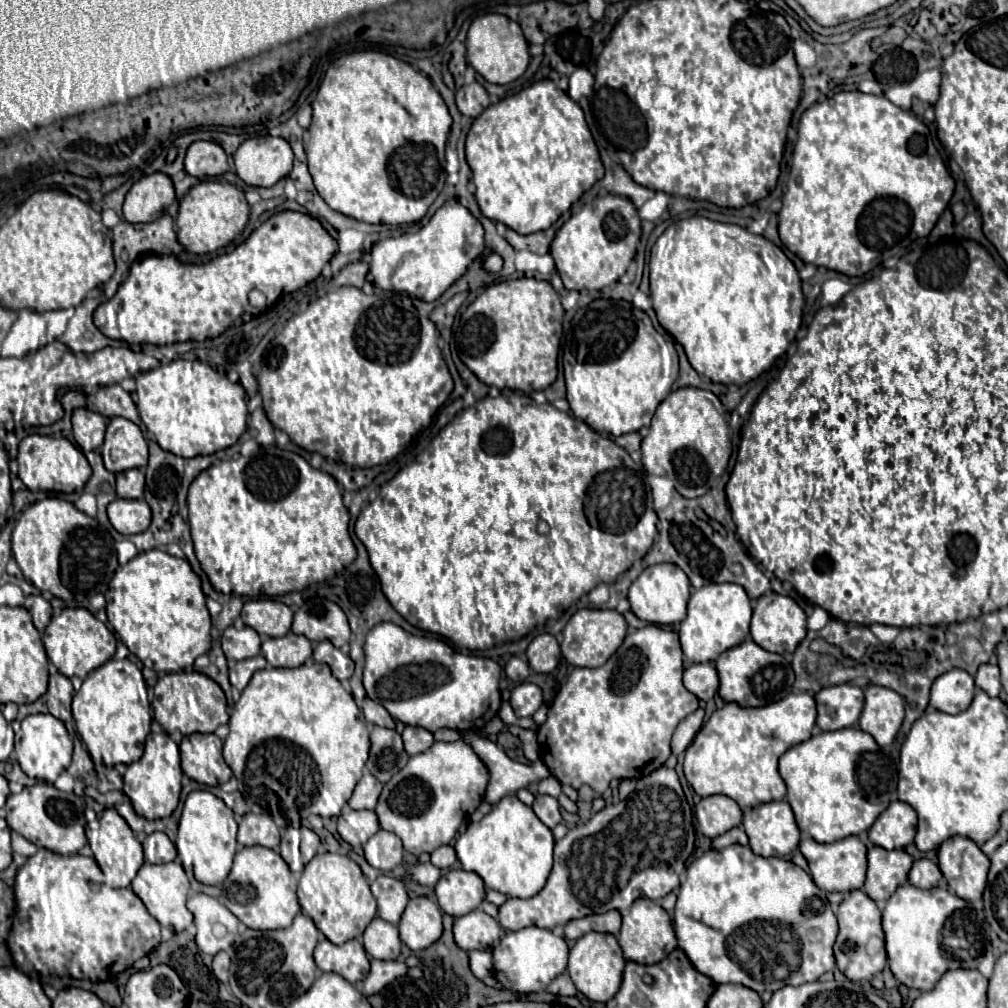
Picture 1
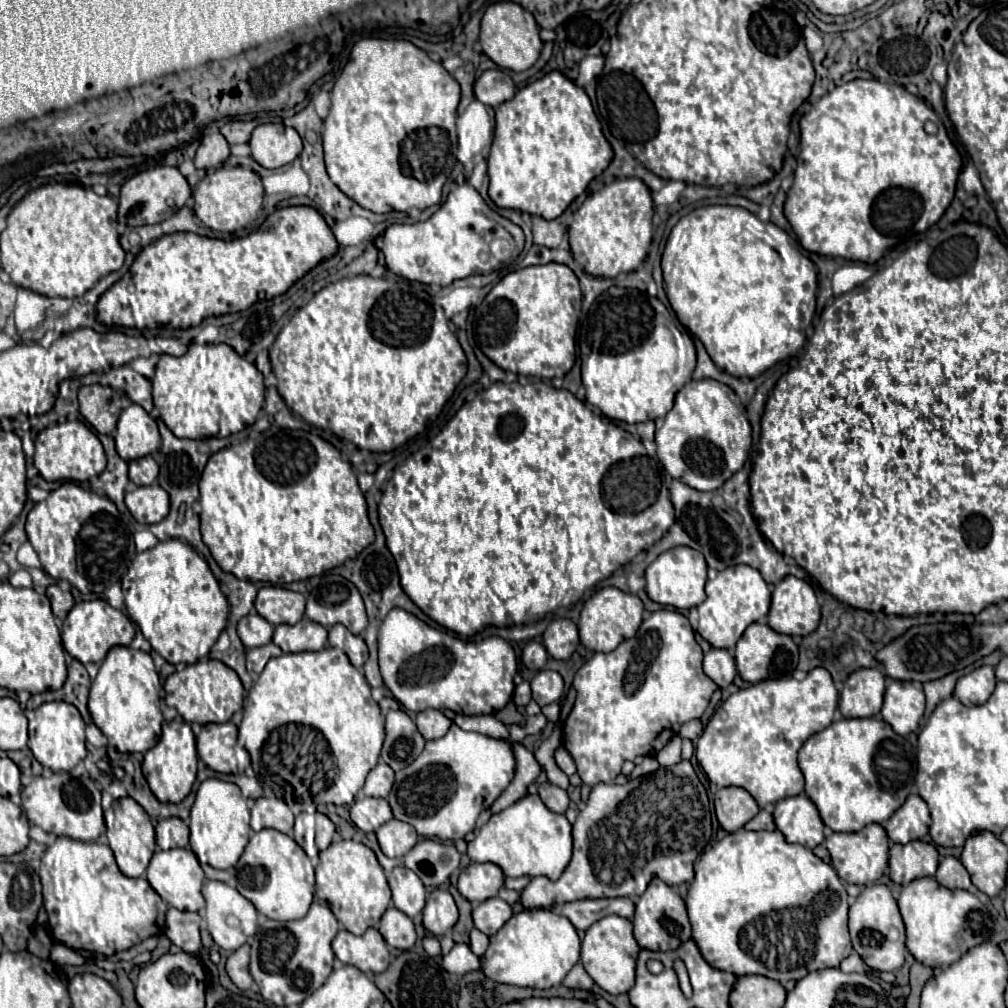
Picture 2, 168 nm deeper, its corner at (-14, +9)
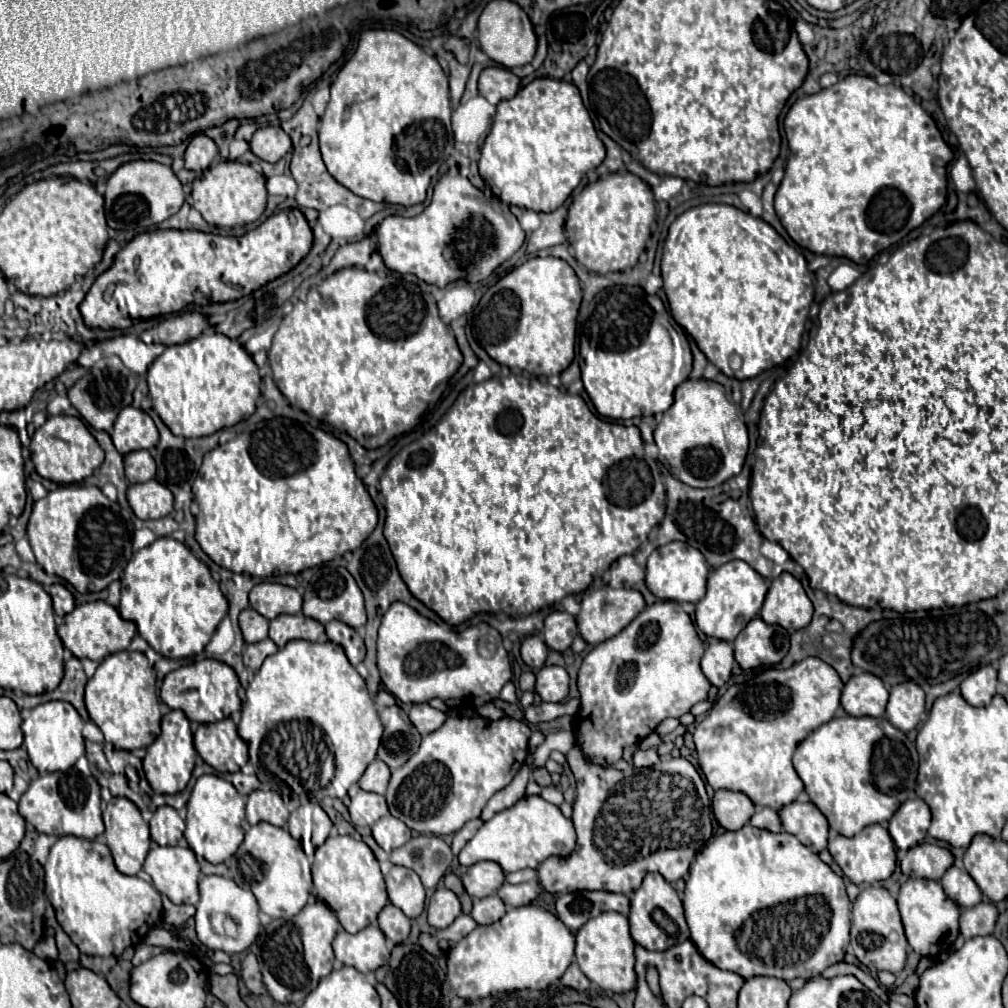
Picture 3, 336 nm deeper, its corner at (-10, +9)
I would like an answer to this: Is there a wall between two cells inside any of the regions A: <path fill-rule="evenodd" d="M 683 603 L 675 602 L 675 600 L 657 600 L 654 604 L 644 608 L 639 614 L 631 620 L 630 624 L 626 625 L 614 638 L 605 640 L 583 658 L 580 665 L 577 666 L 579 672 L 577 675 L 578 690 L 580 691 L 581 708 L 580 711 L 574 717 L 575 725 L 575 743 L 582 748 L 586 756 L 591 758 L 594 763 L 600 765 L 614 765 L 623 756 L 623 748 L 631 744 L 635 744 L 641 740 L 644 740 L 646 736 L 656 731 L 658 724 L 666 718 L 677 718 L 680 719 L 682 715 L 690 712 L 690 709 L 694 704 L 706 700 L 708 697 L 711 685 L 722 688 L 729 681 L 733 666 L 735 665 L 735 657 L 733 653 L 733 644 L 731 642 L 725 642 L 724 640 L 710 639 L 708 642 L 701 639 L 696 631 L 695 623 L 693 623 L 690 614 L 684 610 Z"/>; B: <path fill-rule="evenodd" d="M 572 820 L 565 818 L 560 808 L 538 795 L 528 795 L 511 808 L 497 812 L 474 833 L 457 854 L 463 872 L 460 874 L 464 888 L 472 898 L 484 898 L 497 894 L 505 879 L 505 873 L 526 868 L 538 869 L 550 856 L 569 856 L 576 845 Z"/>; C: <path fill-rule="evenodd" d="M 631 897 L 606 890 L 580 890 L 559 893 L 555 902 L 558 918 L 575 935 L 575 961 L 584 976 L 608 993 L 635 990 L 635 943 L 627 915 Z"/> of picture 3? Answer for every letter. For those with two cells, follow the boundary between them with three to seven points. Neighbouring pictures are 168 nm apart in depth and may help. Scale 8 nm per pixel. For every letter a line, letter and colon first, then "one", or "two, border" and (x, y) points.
A: two, border (706, 642), (700, 659), (700, 668), (711, 684)
B: two, border (463, 868), (480, 860), (491, 860), (495, 861), (504, 873)
C: two, border (626, 915), (613, 910), (602, 911), (598, 915), (590, 917), (574, 932)

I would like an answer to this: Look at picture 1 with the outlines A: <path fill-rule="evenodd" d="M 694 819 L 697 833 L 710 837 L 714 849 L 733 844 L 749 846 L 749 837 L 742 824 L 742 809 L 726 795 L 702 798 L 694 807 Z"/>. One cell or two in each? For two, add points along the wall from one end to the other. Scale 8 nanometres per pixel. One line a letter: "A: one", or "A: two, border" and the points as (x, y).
A: two, border (741, 824), (737, 824), (711, 839)

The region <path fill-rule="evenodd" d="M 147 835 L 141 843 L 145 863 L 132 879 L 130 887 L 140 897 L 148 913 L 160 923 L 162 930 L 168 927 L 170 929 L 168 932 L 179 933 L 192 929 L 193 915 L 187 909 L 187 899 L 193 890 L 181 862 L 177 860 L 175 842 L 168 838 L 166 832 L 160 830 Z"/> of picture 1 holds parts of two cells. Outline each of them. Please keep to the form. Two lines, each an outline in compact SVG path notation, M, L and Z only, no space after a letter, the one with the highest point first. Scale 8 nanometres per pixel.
M158 830L158 832L151 832L147 835L141 843L143 845L144 862L159 864L177 860L175 842L168 838L166 832Z
M178 860L159 864L145 862L132 879L130 886L132 891L140 897L146 910L160 923L162 930L168 927L170 929L168 932L179 933L193 927L193 915L187 909L187 899L193 890L186 875Z

